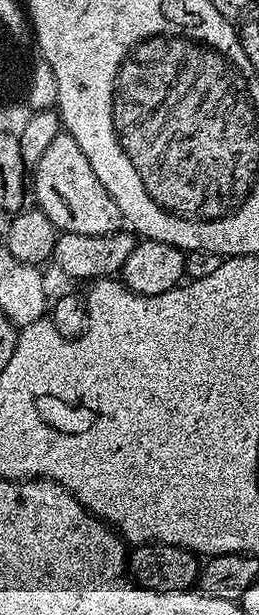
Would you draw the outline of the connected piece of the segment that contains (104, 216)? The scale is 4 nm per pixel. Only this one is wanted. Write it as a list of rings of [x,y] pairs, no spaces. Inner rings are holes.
[[[62,133],[50,141],[46,153],[42,153],[42,161],[34,164],[36,171],[35,206],[50,217],[57,232],[86,233],[87,235],[109,235],[112,231],[121,230],[120,210],[106,193],[106,185],[98,181],[94,169],[90,169],[90,161],[86,161],[86,153],[78,149],[78,141],[67,133]]]

